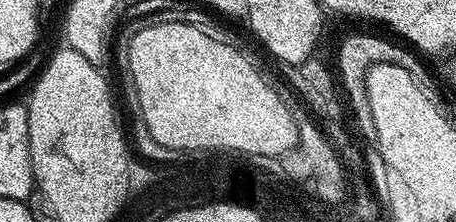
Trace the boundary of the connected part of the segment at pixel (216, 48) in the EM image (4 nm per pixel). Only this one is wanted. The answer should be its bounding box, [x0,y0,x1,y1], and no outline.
[127,24,299,158]

